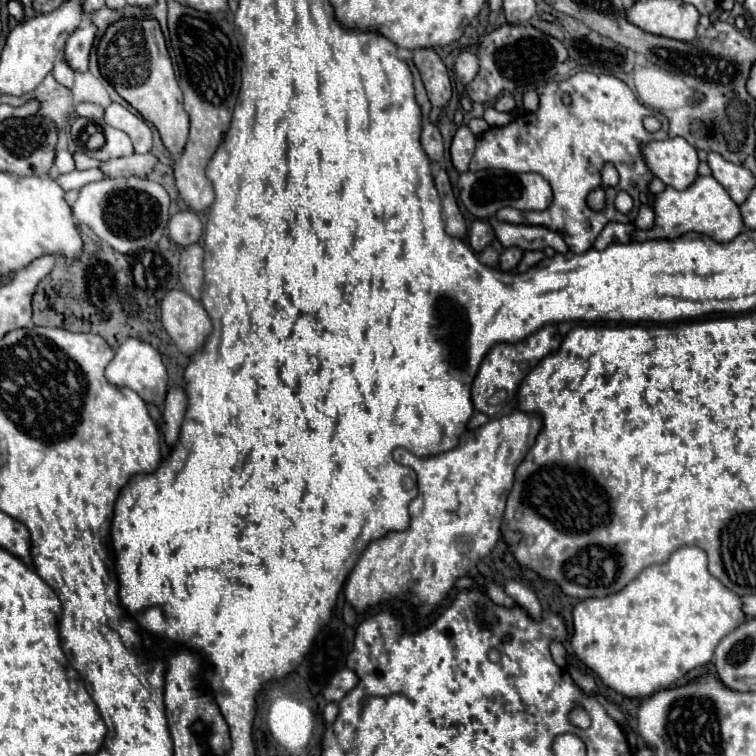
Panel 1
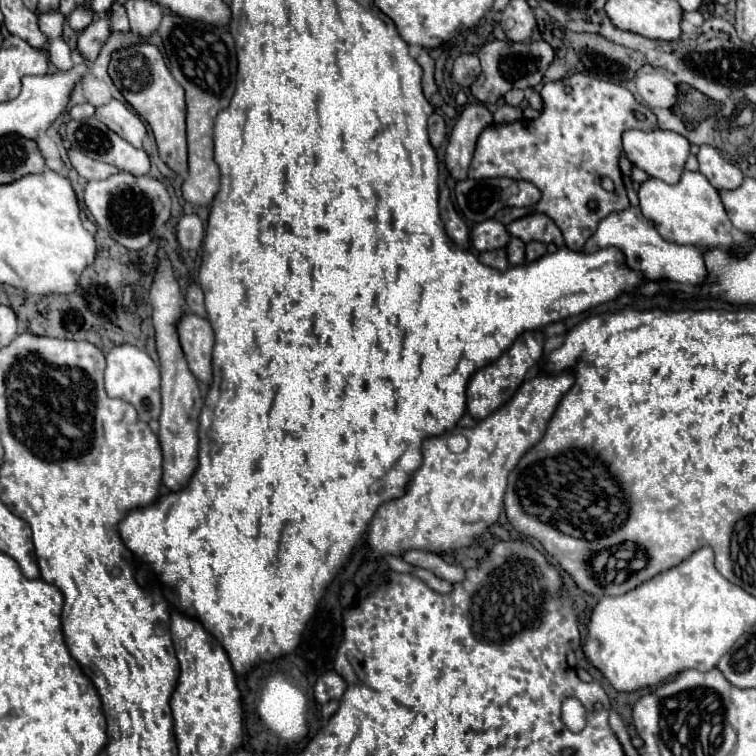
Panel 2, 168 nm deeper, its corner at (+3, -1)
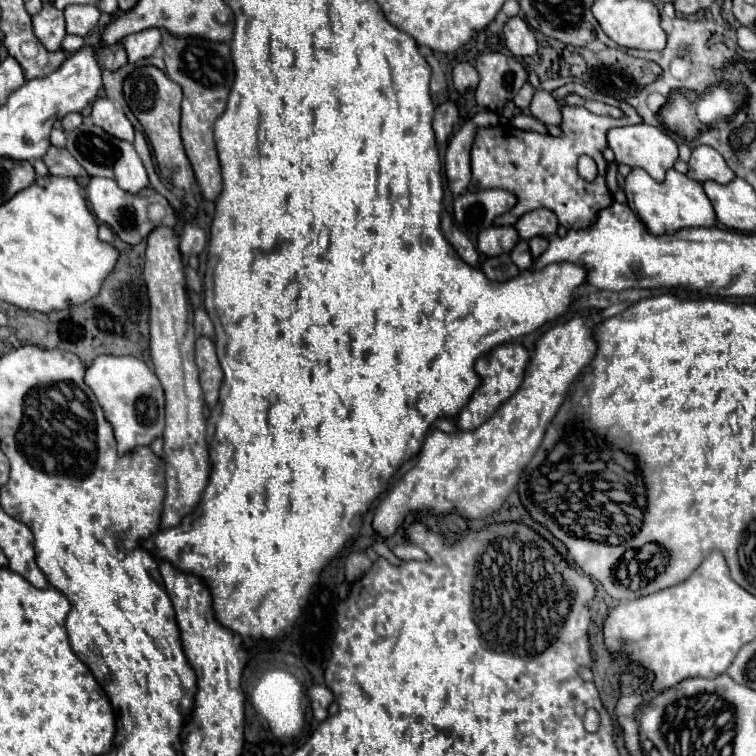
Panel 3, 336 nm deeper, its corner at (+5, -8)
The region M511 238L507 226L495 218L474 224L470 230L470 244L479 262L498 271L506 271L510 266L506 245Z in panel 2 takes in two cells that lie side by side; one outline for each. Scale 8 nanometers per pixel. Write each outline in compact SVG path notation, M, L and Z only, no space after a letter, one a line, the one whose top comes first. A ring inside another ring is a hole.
M495 218L474 224L470 230L470 244L475 253L506 248L511 238L507 226Z
M499 248L495 251L478 252L478 259L483 265L488 265L488 267L493 267L498 271L506 271L510 266L507 258L506 248Z

